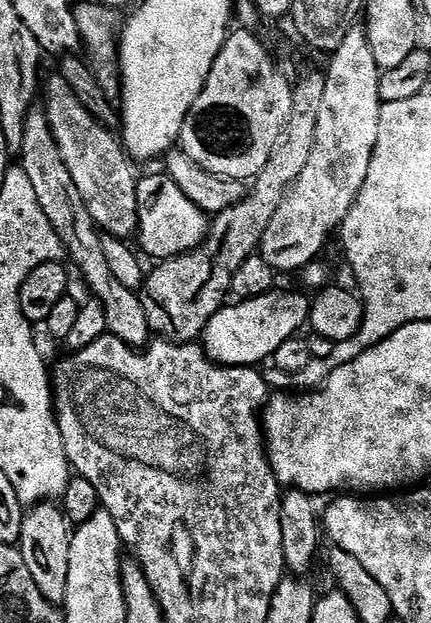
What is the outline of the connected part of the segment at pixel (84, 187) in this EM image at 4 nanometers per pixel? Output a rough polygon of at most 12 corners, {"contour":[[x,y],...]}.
{"contour":[[67,79],[43,108],[98,230],[132,238],[139,173]]}

